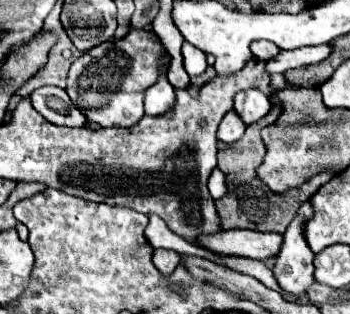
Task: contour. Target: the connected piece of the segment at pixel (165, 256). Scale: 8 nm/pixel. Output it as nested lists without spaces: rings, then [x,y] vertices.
[[[155,249],[153,253],[153,265],[159,269],[161,275],[171,275],[179,265],[179,261],[181,261],[181,255],[169,249]]]

